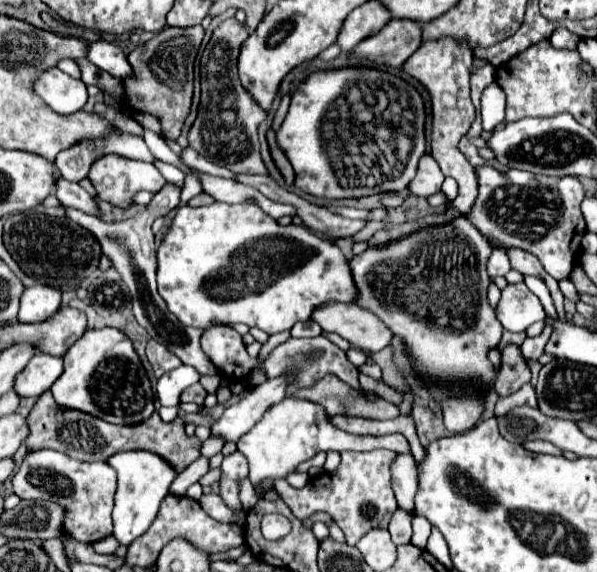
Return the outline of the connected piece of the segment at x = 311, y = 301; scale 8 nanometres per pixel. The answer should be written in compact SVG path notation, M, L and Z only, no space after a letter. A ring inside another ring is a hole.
M212 203L206 207L178 207L172 229L158 249L158 293L168 309L188 327L208 329L212 321L246 323L268 335L288 331L298 321L308 321L326 303L356 303L358 287L342 251L302 225L278 225L258 205Z

